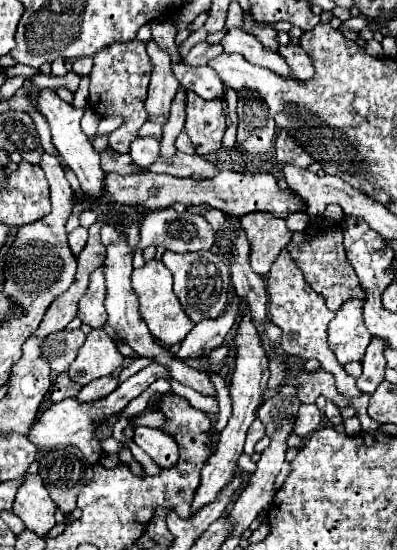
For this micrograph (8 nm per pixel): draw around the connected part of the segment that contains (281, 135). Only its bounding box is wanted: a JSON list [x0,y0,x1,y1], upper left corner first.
[274,130,314,168]

